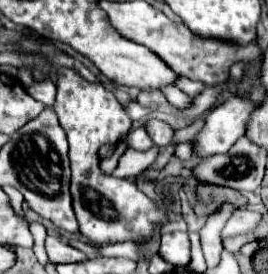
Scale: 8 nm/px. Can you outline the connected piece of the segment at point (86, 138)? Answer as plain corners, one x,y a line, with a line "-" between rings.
55,68
53,72
57,84
55,114
59,124
69,138
69,158
71,158
71,198
73,210
79,222
81,234
89,236
95,244
109,240
147,240
153,234
153,226
165,216
153,208
153,202
137,192
126,178
101,174
99,170
99,148
105,144
119,144
119,138
131,129
132,121
121,110
117,98
99,82
85,80
73,68

